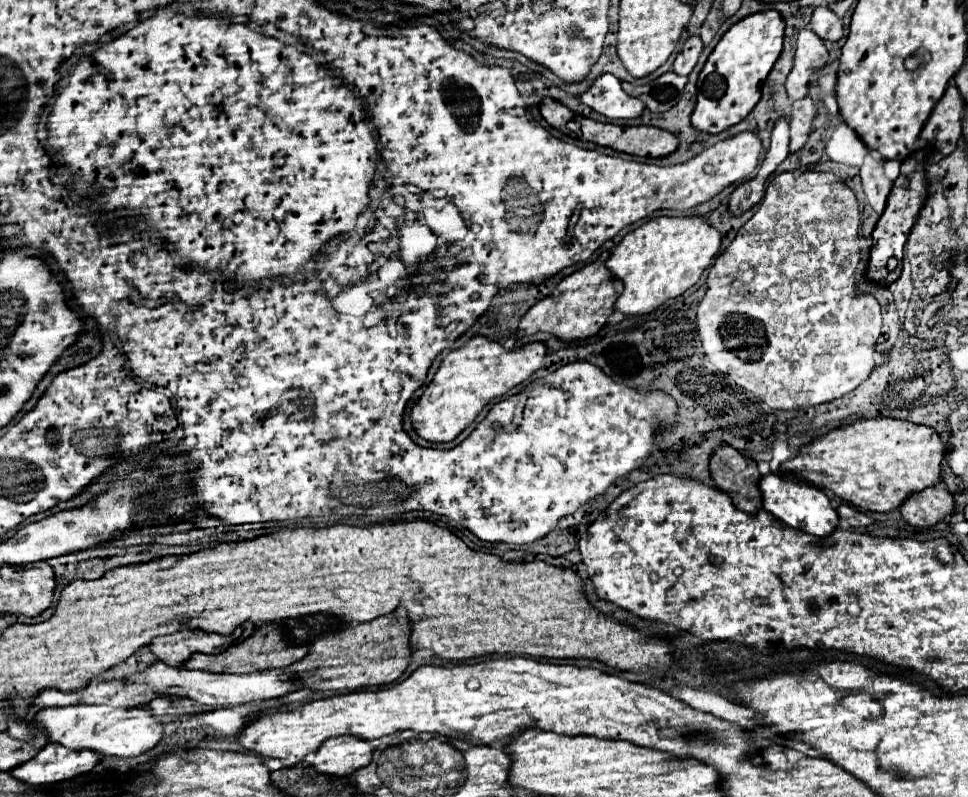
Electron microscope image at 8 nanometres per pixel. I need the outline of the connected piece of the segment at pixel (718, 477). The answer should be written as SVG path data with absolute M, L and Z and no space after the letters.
M720 443L710 457L710 475L716 487L728 493L740 511L756 513L762 509L762 497L758 491L760 473L754 459Z

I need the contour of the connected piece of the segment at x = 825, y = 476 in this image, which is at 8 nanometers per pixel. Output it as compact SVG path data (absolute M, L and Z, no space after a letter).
M876 417L854 421L822 439L814 439L792 461L786 461L780 471L792 471L812 485L832 489L840 499L864 511L890 513L902 507L908 495L940 483L946 451L942 437L932 427Z

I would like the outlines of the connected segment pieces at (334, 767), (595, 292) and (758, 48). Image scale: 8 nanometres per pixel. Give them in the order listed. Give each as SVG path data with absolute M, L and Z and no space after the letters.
M340 735L324 741L314 759L316 771L324 775L344 777L352 771L368 765L372 761L372 747L364 743L364 739L356 739L354 735Z
M602 265L594 269L592 273L576 271L568 277L564 277L552 291L552 295L540 299L534 307L530 307L520 321L518 337L532 335L536 331L554 333L562 341L574 341L574 339L586 339L590 335L596 335L602 325L608 321L608 317L614 313L614 303L622 291L620 279L610 277L610 271Z
M776 11L754 13L732 25L698 75L698 101L692 111L692 127L704 133L720 133L740 123L760 99L760 87L782 51L782 37L784 21Z

